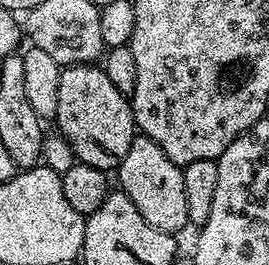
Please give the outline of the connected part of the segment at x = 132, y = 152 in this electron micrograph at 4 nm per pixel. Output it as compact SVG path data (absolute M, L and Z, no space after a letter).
M141 134L135 135L128 154L124 154L116 169L116 175L126 191L125 199L140 210L144 222L171 234L178 234L182 227L187 227L188 202L184 198L182 168L172 163L156 142Z

